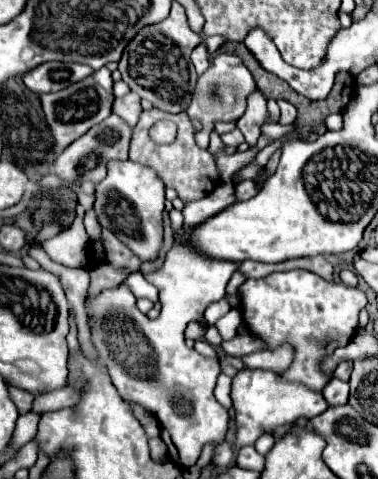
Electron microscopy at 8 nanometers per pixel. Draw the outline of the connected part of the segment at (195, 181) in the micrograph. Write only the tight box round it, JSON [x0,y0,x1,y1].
[129,108,221,202]

